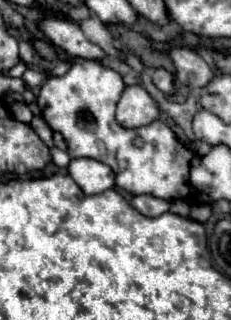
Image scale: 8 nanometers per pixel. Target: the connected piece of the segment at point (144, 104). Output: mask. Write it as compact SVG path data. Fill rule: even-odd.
M126 86L118 108L116 120L124 128L140 128L154 122L160 116L158 104L154 98L144 90L144 86Z

